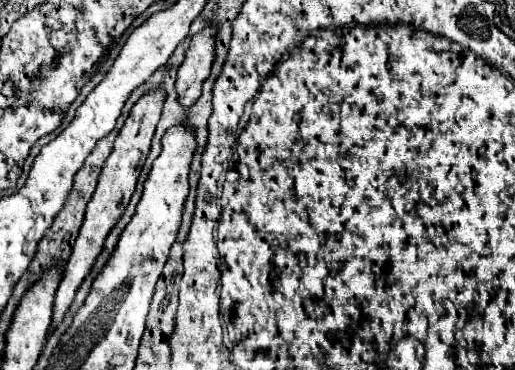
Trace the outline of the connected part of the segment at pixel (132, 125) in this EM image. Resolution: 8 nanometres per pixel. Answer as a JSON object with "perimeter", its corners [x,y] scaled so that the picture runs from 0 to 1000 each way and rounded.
{"perimeter":[[[295,243],[283,259],[276,259],[260,281],[260,292],[252,297],[249,324],[241,330],[237,351],[225,368],[221,405],[210,422],[210,432],[202,438],[202,449],[198,449],[198,465],[194,465],[194,481],[190,481],[190,503],[186,503],[186,514],[183,514],[183,524],[179,524],[179,535],[175,535],[175,546],[167,557],[167,578],[163,578],[163,600],[159,600],[155,632],[151,632],[151,643],[148,643],[148,654],[140,665],[140,686],[132,697],[132,714],[124,724],[124,746],[120,746],[117,773],[109,784],[109,805],[105,805],[105,827],[101,827],[101,870],[97,870],[97,886],[93,886],[93,908],[120,870],[124,849],[132,843],[132,827],[144,811],[148,784],[155,778],[155,762],[175,741],[175,730],[179,730],[194,676],[202,670],[202,643],[210,638],[217,611],[225,611],[225,600],[233,595],[233,578],[245,568],[245,557],[252,546],[252,530],[256,530],[260,503],[268,492],[276,443],[280,443],[280,432],[283,432],[283,422],[291,411],[291,384],[295,384],[299,346],[307,335],[311,303],[315,303],[318,259],[322,254],[315,243]]]}

